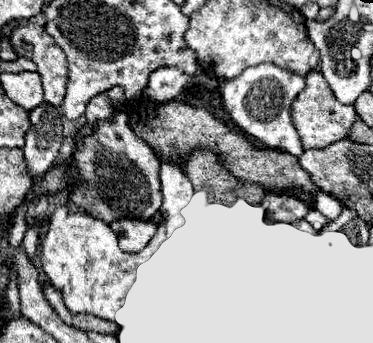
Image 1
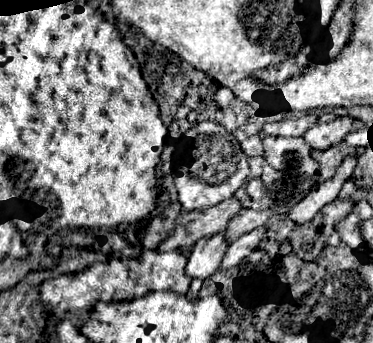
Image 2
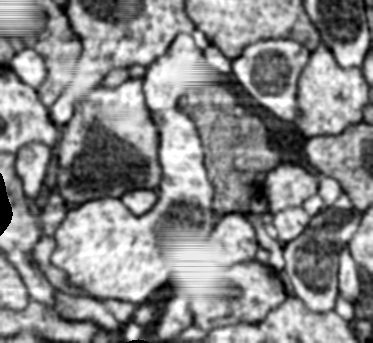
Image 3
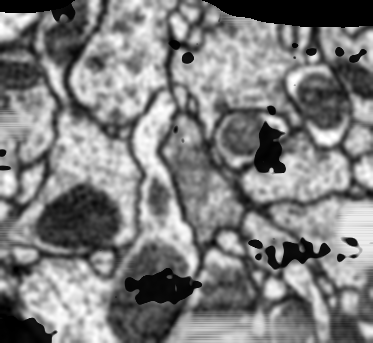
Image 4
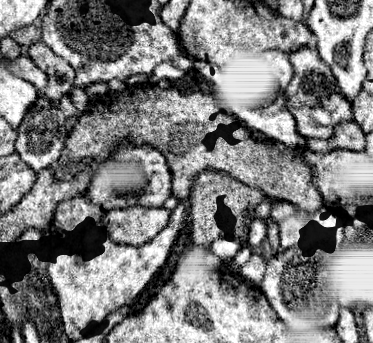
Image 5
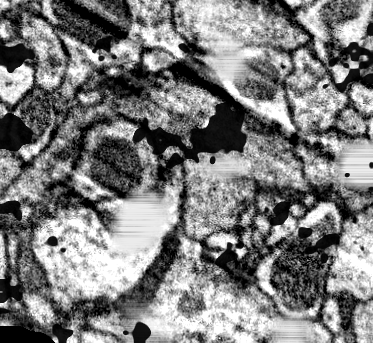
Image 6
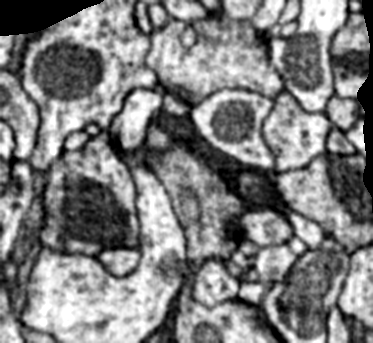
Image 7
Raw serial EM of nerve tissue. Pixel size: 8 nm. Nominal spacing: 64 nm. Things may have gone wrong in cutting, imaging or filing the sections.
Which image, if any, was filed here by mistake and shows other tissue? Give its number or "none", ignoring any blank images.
2

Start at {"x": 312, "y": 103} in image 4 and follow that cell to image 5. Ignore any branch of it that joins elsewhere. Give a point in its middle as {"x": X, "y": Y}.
{"x": 348, "y": 6}

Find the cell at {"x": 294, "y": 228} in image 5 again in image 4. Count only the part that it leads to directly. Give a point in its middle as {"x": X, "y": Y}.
{"x": 276, "y": 289}

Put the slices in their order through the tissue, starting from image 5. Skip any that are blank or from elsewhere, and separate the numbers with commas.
5, 6, 1, 7, 3, 4

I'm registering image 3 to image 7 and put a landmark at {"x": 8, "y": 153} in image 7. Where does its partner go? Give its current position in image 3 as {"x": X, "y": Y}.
{"x": 40, "y": 88}

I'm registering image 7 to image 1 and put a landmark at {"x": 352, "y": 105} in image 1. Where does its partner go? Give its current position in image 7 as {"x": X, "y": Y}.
{"x": 325, "y": 113}

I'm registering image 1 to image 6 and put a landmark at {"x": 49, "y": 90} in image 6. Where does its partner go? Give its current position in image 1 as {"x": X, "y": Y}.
{"x": 59, "y": 100}

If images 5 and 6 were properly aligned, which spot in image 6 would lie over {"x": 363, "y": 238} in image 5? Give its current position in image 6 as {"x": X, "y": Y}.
{"x": 359, "y": 228}

